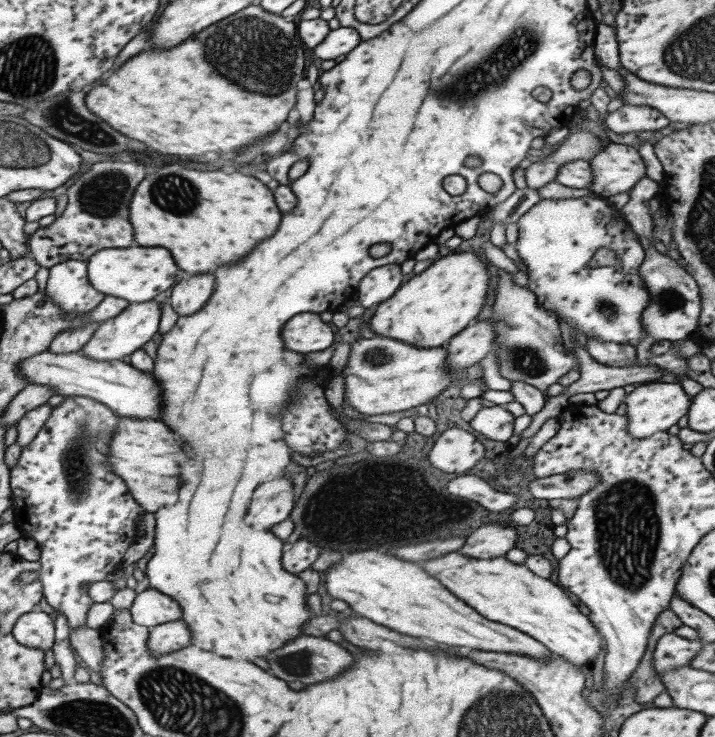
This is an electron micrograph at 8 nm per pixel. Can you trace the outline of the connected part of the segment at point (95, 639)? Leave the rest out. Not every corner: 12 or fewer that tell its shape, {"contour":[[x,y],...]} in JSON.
{"contour":[[83,625],[68,631],[81,664],[98,673],[102,640]]}

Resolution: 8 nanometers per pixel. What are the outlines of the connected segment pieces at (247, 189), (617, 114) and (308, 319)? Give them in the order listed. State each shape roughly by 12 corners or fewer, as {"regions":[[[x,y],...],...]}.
{"regions":[[[239,172],[139,182],[137,246],[187,274],[233,264],[281,218]],[[619,105],[603,118],[615,132],[647,132],[669,126],[659,111]],[[318,313],[287,320],[281,338],[287,350],[303,355],[333,344]]]}

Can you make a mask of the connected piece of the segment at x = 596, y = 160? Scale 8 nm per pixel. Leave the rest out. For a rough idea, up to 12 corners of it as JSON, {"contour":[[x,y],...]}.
{"contour":[[609,142],[590,161],[593,196],[629,192],[646,174],[636,147]]}

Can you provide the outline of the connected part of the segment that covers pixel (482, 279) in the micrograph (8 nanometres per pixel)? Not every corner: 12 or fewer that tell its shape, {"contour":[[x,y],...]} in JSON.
{"contour":[[452,251],[379,303],[381,338],[439,348],[475,321],[489,274]]}

